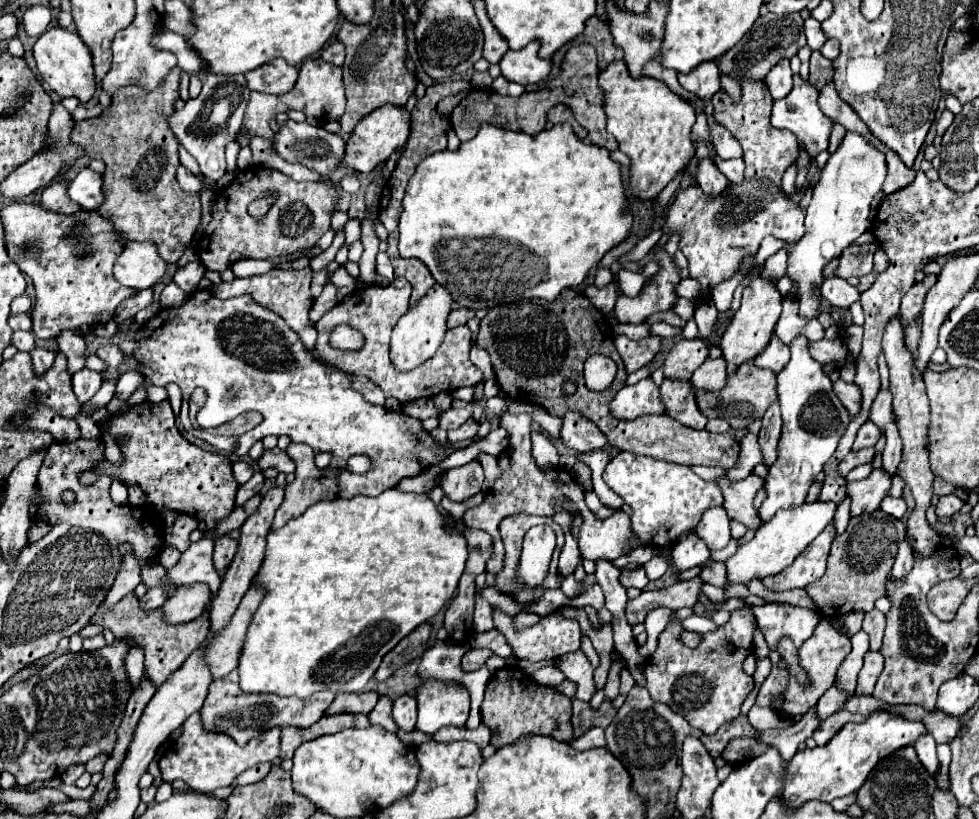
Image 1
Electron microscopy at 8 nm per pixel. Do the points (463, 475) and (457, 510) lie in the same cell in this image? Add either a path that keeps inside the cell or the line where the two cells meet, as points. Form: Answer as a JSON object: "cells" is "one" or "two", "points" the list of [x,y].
{"cells":"two","points":[[445,495],[448,498],[450,498],[450,500],[456,503],[461,503],[481,491]]}

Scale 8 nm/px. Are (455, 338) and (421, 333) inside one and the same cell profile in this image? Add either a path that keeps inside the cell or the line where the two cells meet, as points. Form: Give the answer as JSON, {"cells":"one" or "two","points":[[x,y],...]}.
{"cells":"two","points":[[409,305],[407,312],[398,320],[391,335],[390,356],[396,368],[410,371],[421,366],[426,360],[429,360],[442,345],[447,329]]}

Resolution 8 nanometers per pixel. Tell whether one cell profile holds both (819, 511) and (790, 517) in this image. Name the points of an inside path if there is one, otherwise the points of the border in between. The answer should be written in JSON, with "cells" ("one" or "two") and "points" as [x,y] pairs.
{"cells":"one","points":[[804,517]]}

